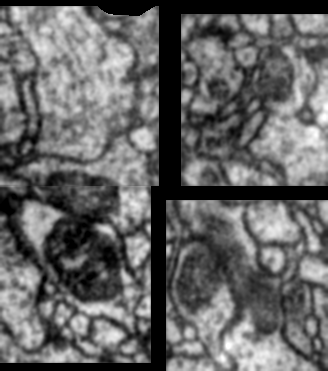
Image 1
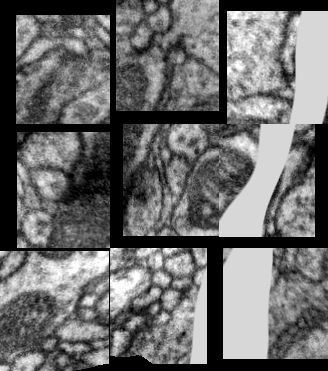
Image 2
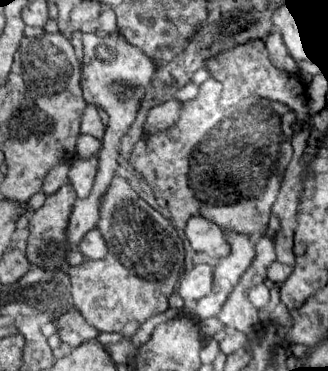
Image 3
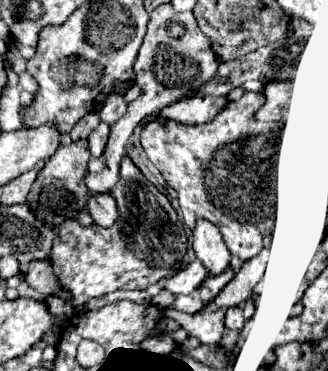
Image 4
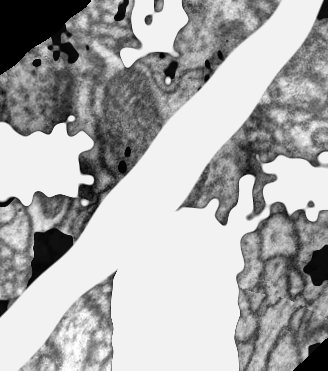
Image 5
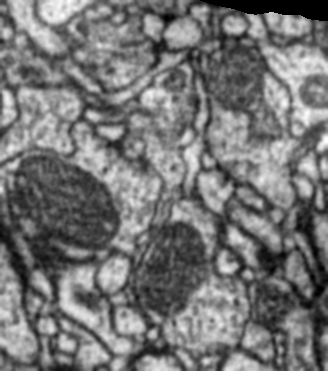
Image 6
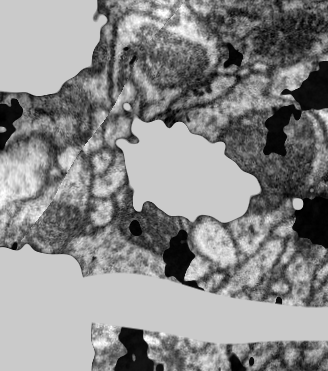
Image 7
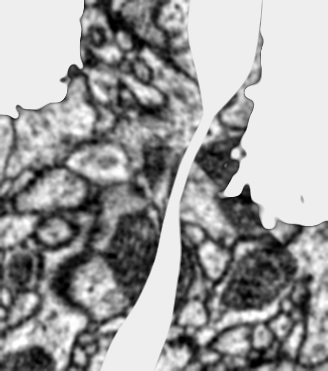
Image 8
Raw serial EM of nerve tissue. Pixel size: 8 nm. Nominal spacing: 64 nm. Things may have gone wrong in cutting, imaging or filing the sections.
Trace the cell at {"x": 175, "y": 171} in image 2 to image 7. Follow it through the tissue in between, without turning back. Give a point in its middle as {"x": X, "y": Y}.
{"x": 210, "y": 238}

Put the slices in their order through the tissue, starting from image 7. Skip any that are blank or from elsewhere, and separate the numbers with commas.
7, 4, 3, 6, 5, 8, 1, 2

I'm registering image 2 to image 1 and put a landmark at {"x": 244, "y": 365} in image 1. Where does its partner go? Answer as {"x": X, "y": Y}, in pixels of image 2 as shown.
{"x": 73, "y": 290}

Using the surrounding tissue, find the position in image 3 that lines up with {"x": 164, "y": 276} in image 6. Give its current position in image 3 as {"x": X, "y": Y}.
{"x": 150, "y": 245}

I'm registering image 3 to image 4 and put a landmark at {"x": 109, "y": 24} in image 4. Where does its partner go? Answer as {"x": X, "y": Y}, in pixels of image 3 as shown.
{"x": 45, "y": 71}

